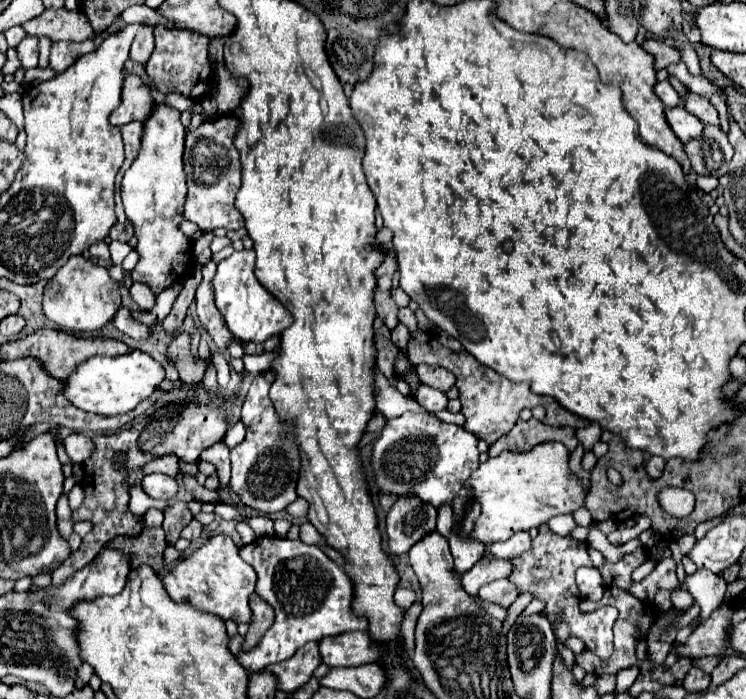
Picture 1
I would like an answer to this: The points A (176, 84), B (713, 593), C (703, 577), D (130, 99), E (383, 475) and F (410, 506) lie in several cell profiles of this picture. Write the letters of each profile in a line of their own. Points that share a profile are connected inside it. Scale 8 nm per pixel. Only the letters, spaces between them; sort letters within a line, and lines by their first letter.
A
B C
D
E
F

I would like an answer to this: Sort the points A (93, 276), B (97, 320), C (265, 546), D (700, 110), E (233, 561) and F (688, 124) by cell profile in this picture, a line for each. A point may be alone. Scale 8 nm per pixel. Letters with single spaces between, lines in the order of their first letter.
A B
C
D
E
F

